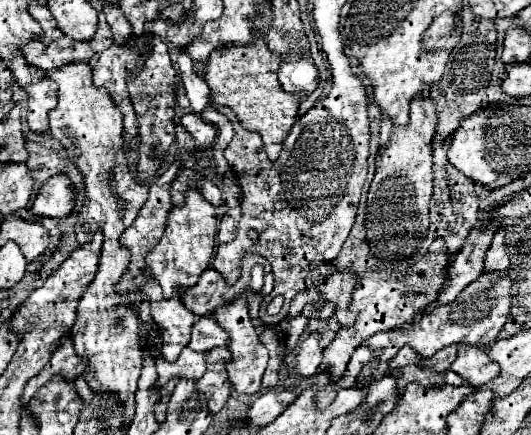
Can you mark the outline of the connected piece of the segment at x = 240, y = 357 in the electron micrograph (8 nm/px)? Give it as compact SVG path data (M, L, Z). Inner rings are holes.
M246 292L242 296L238 296L234 302L218 308L214 314L214 320L230 334L230 352L232 352L232 362L226 364L228 374L230 374L230 382L234 386L236 392L244 392L244 394L256 394L260 392L260 380L264 376L266 364L268 364L268 350L266 346L260 342L256 328L248 316L248 304L246 304Z

